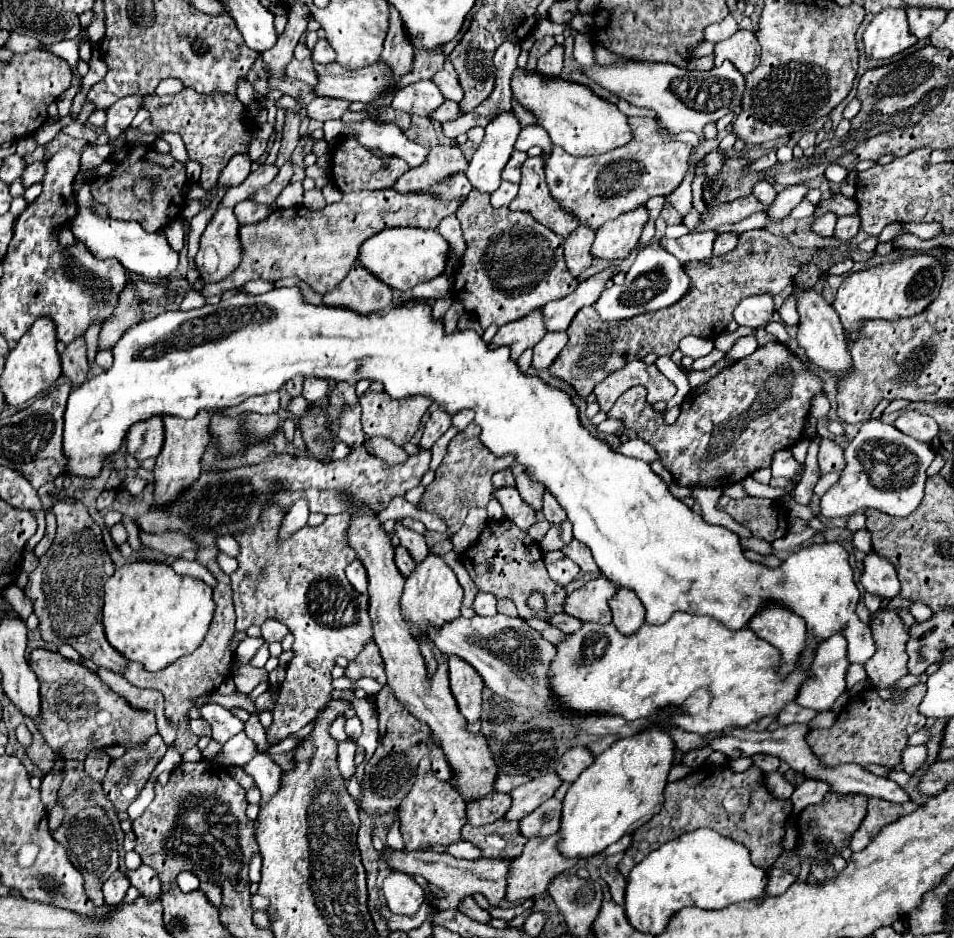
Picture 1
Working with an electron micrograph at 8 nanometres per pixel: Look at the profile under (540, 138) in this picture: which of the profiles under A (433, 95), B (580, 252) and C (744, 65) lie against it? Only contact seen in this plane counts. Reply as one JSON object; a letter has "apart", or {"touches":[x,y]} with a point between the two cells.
{"A":"apart","B":"apart","C":"apart"}

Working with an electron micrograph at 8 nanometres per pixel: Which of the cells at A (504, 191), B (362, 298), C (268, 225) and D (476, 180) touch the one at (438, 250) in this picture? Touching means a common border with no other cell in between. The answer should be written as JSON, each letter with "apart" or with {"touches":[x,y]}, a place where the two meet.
{"A":"apart","B":{"touches":[376,277]},"C":{"touches":[391,227]},"D":"apart"}

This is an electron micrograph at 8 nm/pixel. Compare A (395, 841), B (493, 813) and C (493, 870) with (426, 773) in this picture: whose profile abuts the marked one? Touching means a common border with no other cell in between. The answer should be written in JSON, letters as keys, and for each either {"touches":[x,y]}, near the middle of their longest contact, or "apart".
{"A":{"touches":[401,833]},"B":{"touches":[465,812]},"C":{"touches":[414,850]}}

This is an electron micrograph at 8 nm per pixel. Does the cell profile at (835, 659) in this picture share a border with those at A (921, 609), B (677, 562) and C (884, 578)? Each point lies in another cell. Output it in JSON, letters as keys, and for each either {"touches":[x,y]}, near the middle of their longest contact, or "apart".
{"A":"apart","B":{"touches":[845,641]},"C":"apart"}

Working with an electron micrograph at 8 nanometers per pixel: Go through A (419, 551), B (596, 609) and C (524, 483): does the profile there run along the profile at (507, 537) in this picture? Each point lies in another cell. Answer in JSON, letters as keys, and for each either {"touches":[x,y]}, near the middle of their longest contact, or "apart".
{"A":"apart","B":{"touches":[562,602]},"C":"apart"}

